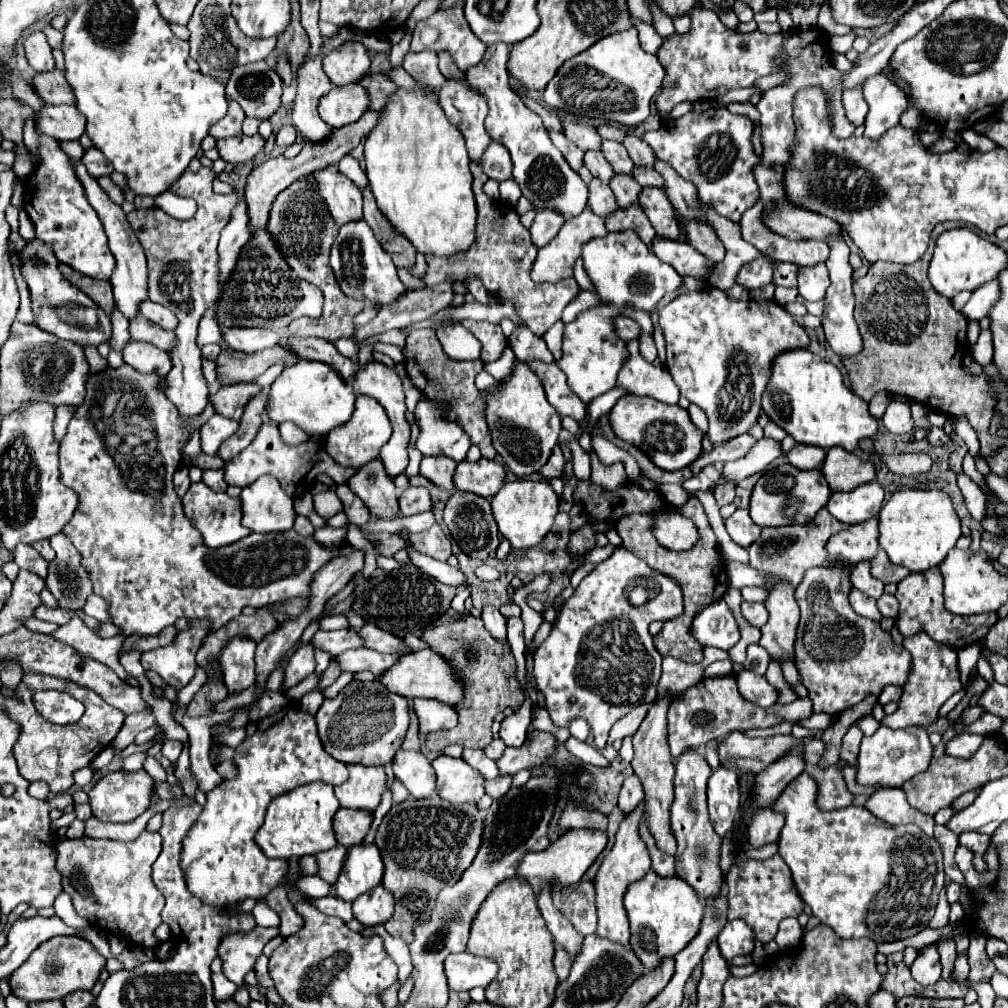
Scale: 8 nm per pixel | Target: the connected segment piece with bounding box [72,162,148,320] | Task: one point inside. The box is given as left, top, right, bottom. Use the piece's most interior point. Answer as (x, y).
(129, 281)

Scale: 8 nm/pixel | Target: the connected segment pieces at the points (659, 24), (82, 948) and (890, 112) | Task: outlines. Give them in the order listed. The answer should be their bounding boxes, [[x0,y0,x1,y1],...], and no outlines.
[[650,2,676,38],[10,936,106,1002],[864,74,908,140]]

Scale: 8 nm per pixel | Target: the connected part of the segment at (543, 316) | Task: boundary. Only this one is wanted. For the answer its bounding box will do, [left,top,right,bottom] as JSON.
[424,162,578,364]

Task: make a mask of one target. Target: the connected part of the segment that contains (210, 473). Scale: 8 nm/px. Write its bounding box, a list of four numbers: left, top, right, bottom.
[202,468,228,492]

